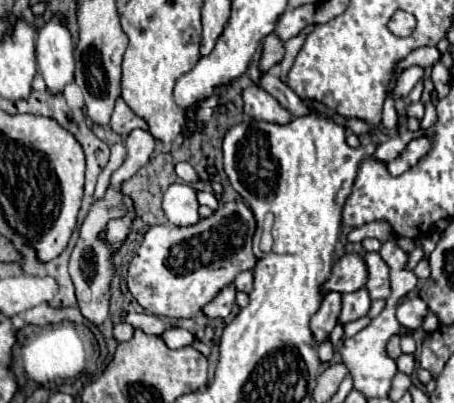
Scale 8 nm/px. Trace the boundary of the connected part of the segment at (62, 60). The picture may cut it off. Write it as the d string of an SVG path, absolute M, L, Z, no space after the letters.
M51 16L51 18L45 20L45 24L37 32L35 52L37 52L37 70L45 78L47 88L51 92L63 92L63 86L73 82L73 70L75 70L73 40L71 40L71 32L69 32L67 24L63 22L63 18Z

